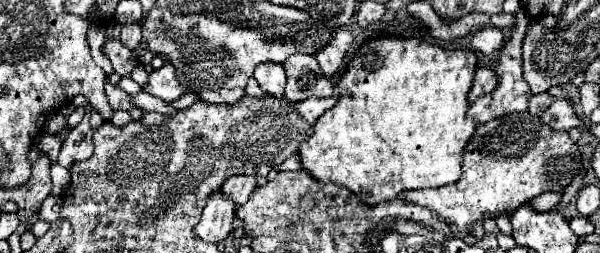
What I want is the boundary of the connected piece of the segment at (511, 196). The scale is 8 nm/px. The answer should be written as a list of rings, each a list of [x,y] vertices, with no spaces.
[[[511,113],[499,119],[493,119],[485,125],[479,125],[473,139],[467,145],[467,151],[463,155],[463,175],[457,183],[437,187],[437,189],[421,189],[421,191],[407,191],[401,193],[403,199],[429,207],[437,211],[449,225],[455,223],[455,227],[463,233],[469,233],[469,225],[473,221],[483,221],[487,217],[499,217],[503,213],[511,213],[519,205],[531,201],[533,197],[545,193],[545,191],[563,191],[567,185],[577,177],[577,173],[583,169],[583,159],[579,153],[577,143],[569,137],[569,133],[557,133],[551,131],[539,117],[525,113]]]

